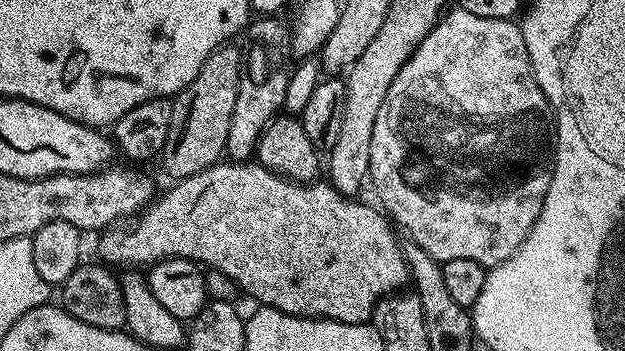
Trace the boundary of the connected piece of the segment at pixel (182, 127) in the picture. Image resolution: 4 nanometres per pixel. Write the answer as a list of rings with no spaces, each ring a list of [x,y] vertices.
[[[227,43],[219,45],[204,59],[204,67],[188,83],[188,87],[181,89],[173,98],[172,119],[168,139],[164,143],[160,154],[160,162],[166,168],[170,179],[181,179],[188,175],[196,175],[196,171],[204,171],[208,167],[219,164],[223,160],[226,144],[228,143],[228,127],[232,124],[232,110],[236,107],[236,91],[240,87],[240,71],[242,70],[243,50],[237,49],[237,44]]]

